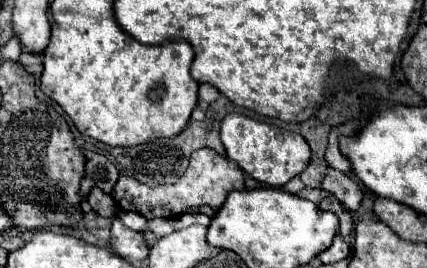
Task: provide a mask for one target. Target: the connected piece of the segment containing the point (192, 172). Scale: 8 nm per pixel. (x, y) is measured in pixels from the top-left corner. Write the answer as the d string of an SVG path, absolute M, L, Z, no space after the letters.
M200 148L192 152L186 172L174 184L148 186L148 184L136 182L136 178L132 176L120 176L112 190L112 198L118 202L122 210L132 210L152 220L152 218L176 218L184 214L186 208L190 206L210 206L214 210L220 210L226 202L226 196L232 190L244 190L242 170L226 156L220 156L210 148Z

